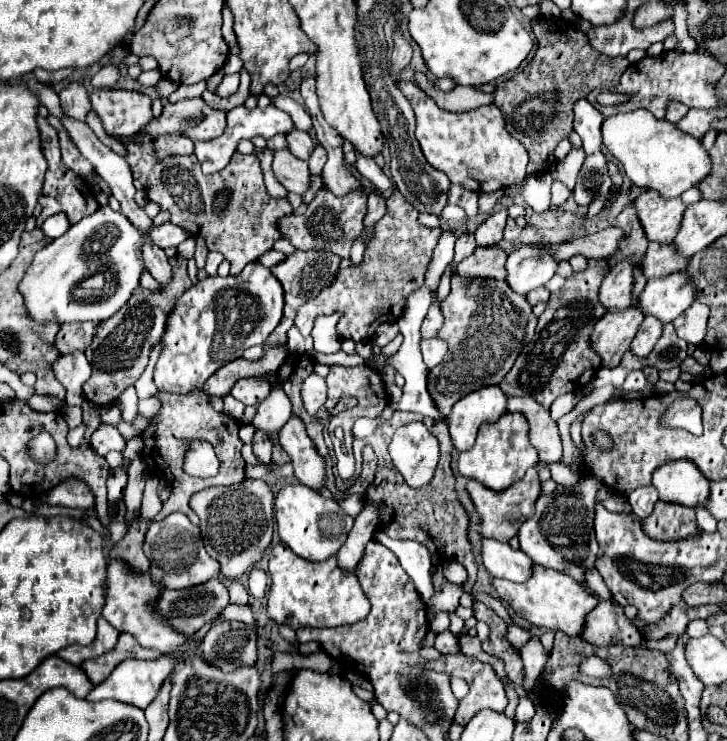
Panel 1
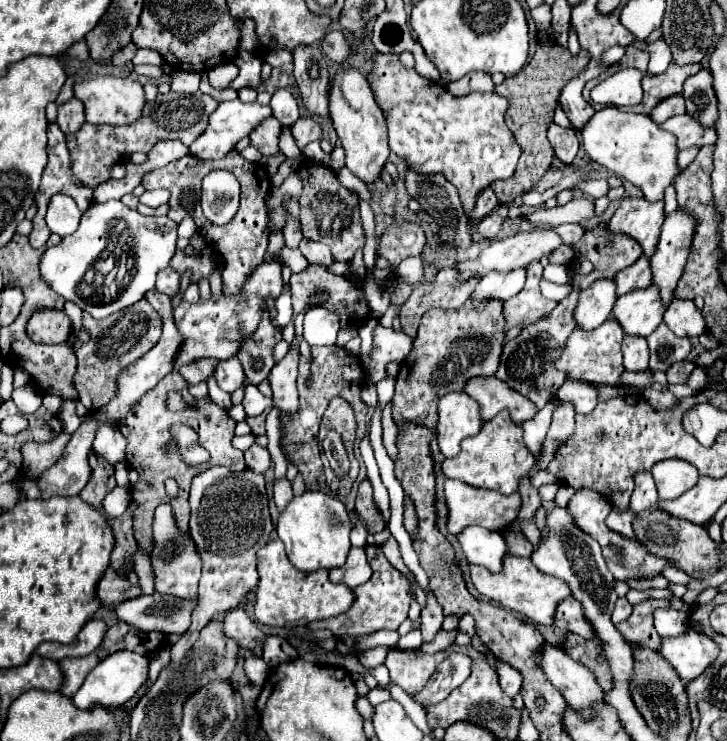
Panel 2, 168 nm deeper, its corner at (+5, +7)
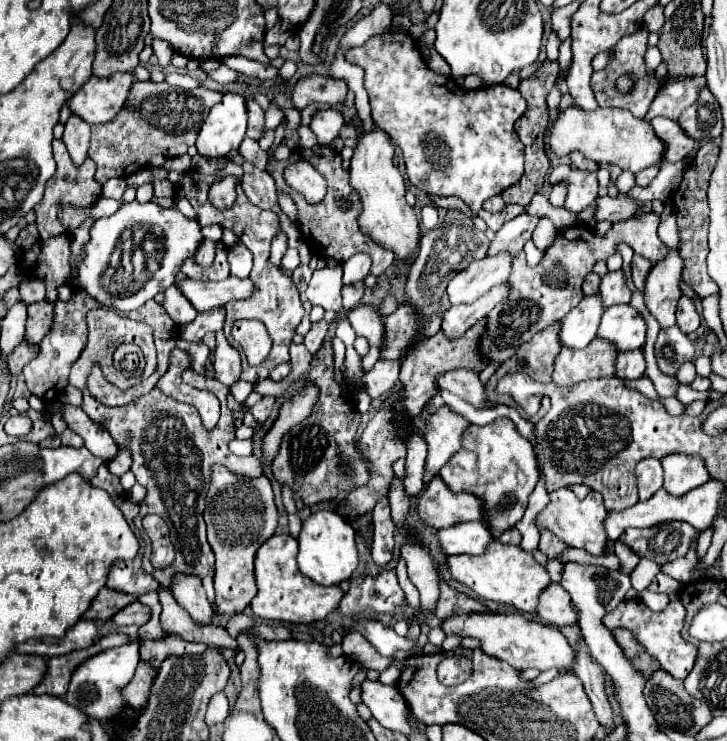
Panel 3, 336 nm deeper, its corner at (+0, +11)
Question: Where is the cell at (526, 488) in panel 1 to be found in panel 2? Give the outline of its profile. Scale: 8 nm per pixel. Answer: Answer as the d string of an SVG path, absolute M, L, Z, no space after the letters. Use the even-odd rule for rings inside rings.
M446 479L444 481L444 497L446 497L446 507L448 507L446 527L452 535L460 533L468 525L480 525L480 527L486 527L490 531L502 531L512 521L516 521L518 511L520 511L520 503L522 503L520 493L502 495L502 493L488 491L488 489L468 487L468 485L464 485L462 481L456 481L456 479Z

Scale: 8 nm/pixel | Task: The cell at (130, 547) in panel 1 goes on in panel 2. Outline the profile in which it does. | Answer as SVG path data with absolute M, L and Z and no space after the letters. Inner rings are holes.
M112 567L104 573L102 581L98 583L98 599L104 609L114 609L116 605L124 603L124 599L134 599L140 593L140 587L130 585L130 581L126 577L120 577Z

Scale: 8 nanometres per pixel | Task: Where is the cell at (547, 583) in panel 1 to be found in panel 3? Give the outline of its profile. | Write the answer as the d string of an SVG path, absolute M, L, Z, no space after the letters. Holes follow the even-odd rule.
M495 541L489 547L489 553L481 557L453 555L447 559L447 563L451 567L453 577L459 579L463 585L467 585L471 591L475 591L479 597L513 605L529 615L537 615L539 595L551 585L547 569L541 563L537 563L535 557L529 551L523 551L519 545L503 545Z

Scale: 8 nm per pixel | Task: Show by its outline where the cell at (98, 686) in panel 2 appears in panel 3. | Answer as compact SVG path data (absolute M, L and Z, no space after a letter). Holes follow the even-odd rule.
M131 641L129 645L113 647L105 653L99 653L97 657L91 657L85 661L85 665L77 667L77 673L73 673L73 681L69 683L67 691L67 703L81 709L93 719L113 719L123 713L125 699L123 689L131 683L135 671L139 665L139 643Z

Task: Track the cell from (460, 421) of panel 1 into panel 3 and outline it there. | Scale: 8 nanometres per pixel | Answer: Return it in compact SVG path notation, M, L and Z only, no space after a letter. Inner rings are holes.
M447 403L441 405L435 415L431 415L425 431L429 445L425 461L427 471L423 477L425 483L431 481L439 473L439 469L453 457L453 453L461 449L461 437L469 425L471 423L461 413L453 411Z

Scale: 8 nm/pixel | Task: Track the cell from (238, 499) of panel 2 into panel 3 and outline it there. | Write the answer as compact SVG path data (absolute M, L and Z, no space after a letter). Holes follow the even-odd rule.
M213 465L211 467L211 481L205 497L205 523L207 523L207 539L215 556L215 607L221 615L235 615L241 613L249 601L257 593L255 585L255 573L253 573L253 561L257 555L257 549L273 537L277 529L277 507L273 503L273 489L265 475L257 479L247 479L245 475L233 473L225 465Z

